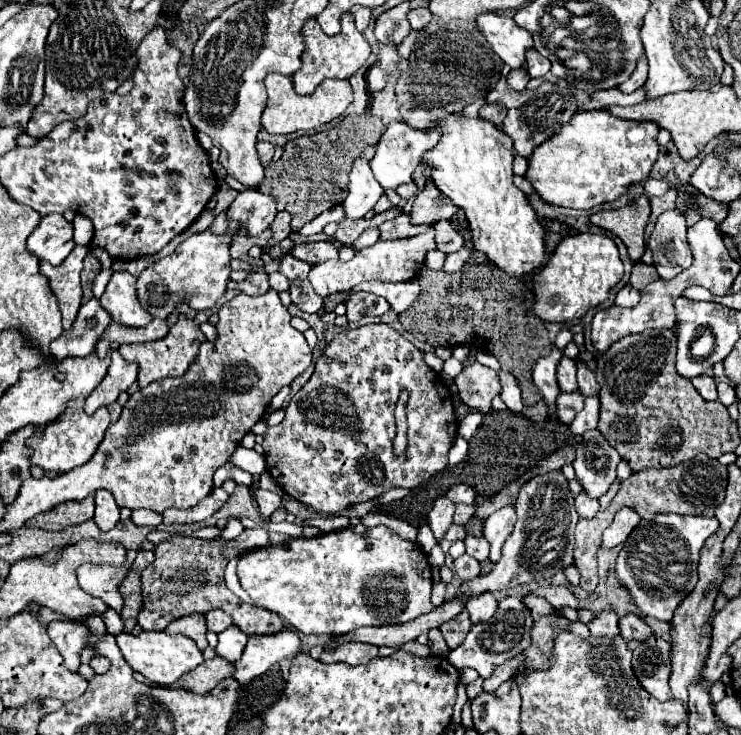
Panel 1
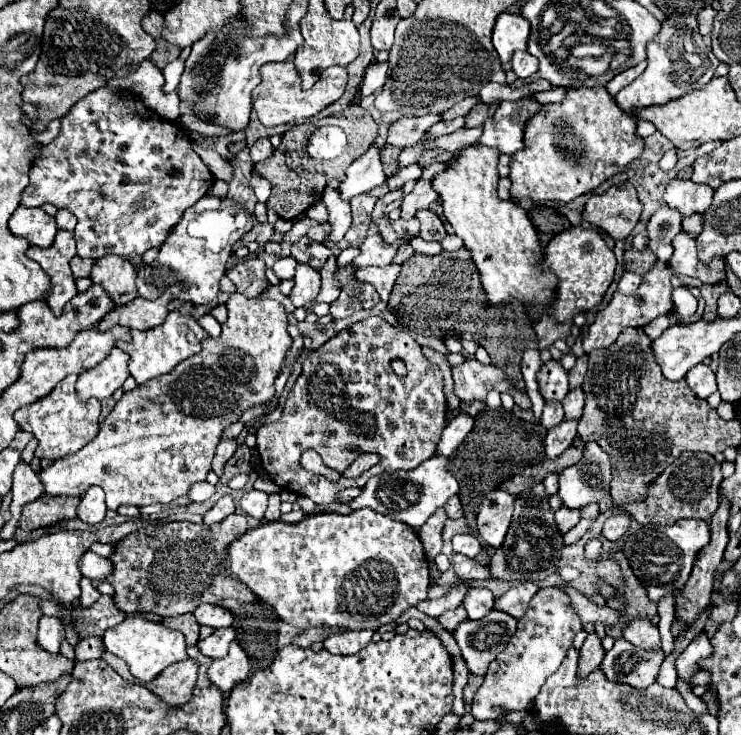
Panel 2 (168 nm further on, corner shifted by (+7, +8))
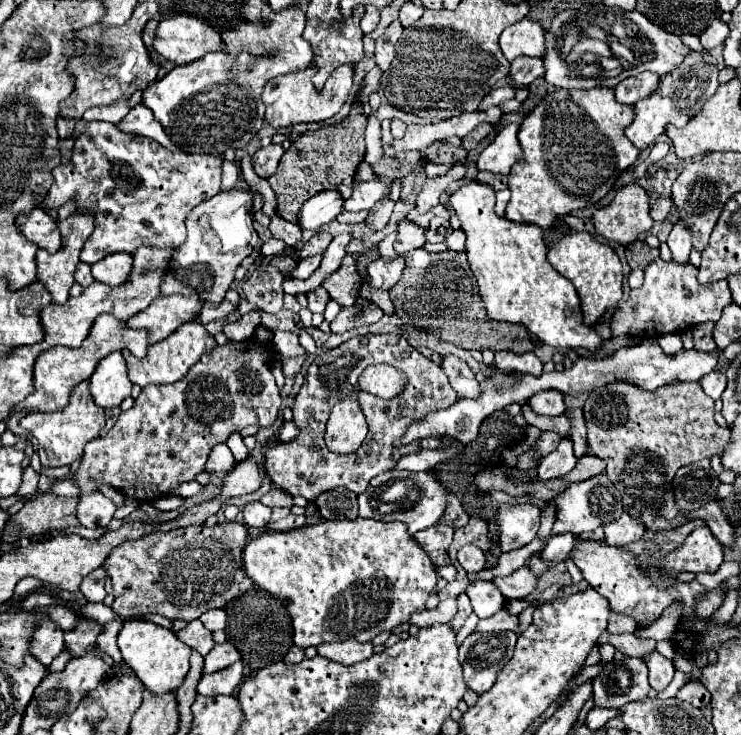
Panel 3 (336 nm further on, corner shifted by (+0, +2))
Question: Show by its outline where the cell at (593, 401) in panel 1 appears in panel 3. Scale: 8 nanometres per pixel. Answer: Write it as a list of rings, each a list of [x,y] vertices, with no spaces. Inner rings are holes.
[[[563,439],[559,443],[559,447],[547,455],[547,459],[543,459],[537,467],[537,479],[539,481],[549,481],[549,479],[557,479],[567,475],[573,467],[575,467],[577,459],[573,455],[573,447],[571,447],[571,439]]]

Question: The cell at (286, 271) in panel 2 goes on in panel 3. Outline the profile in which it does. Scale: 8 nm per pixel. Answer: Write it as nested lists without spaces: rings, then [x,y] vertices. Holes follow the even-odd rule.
[[[315,255],[315,257],[301,259],[301,261],[297,263],[295,271],[293,271],[293,277],[295,277],[295,279],[307,279],[307,277],[309,277],[317,267],[319,267],[321,259],[323,259],[323,255]]]

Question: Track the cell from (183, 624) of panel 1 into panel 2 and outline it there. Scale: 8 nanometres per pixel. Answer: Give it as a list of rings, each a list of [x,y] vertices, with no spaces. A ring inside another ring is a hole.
[[[184,613],[184,615],[178,615],[178,617],[164,617],[162,625],[176,629],[176,631],[182,631],[184,637],[186,637],[186,645],[194,645],[198,641],[198,629],[200,627],[198,627],[192,613]]]

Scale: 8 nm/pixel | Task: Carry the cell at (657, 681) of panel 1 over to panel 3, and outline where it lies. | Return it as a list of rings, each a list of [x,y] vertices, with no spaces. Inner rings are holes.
[[[641,659],[611,661],[593,681],[595,705],[599,707],[621,707],[645,699],[649,689],[647,665]]]

